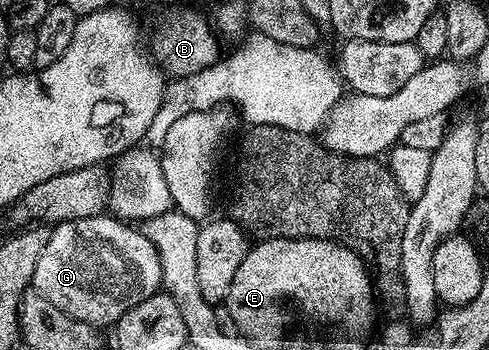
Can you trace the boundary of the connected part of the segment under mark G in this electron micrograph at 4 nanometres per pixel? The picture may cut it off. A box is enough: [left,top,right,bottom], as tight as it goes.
[32,213,163,325]

